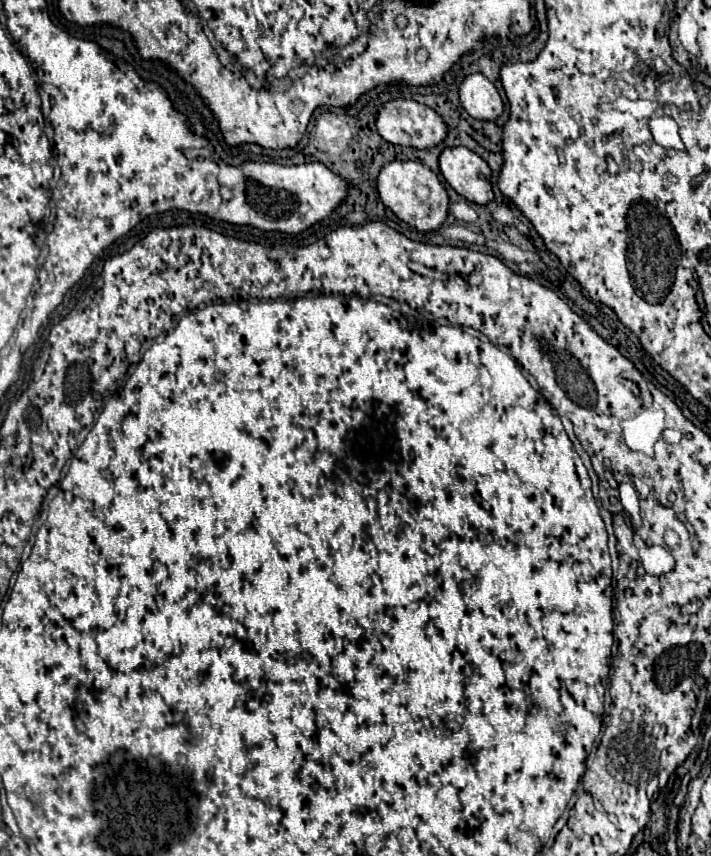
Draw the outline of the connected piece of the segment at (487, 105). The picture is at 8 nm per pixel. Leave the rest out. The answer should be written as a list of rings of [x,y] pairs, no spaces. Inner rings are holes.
[[[472,74],[460,84],[460,102],[476,120],[496,120],[504,112],[498,88],[482,74]]]

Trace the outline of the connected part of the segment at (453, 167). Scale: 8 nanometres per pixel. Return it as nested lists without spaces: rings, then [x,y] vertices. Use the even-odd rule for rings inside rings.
[[[458,146],[440,154],[440,172],[446,182],[468,202],[486,206],[494,200],[490,166],[472,150]]]

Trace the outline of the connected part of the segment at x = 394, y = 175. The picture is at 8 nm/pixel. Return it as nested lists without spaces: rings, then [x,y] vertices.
[[[406,160],[406,162],[390,162],[382,168],[378,176],[378,194],[380,200],[406,224],[414,226],[420,232],[430,232],[442,226],[442,222],[448,218],[450,198],[446,194],[444,184],[440,178],[424,164]]]

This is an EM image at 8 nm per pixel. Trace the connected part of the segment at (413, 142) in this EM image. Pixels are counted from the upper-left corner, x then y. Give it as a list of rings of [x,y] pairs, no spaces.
[[[392,100],[392,102],[388,102],[380,110],[380,114],[376,118],[376,126],[378,126],[380,136],[386,142],[398,144],[398,146],[412,146],[418,150],[434,148],[434,146],[442,144],[448,136],[448,126],[442,120],[442,116],[436,114],[432,108],[428,108],[420,102],[414,102],[414,100]]]

